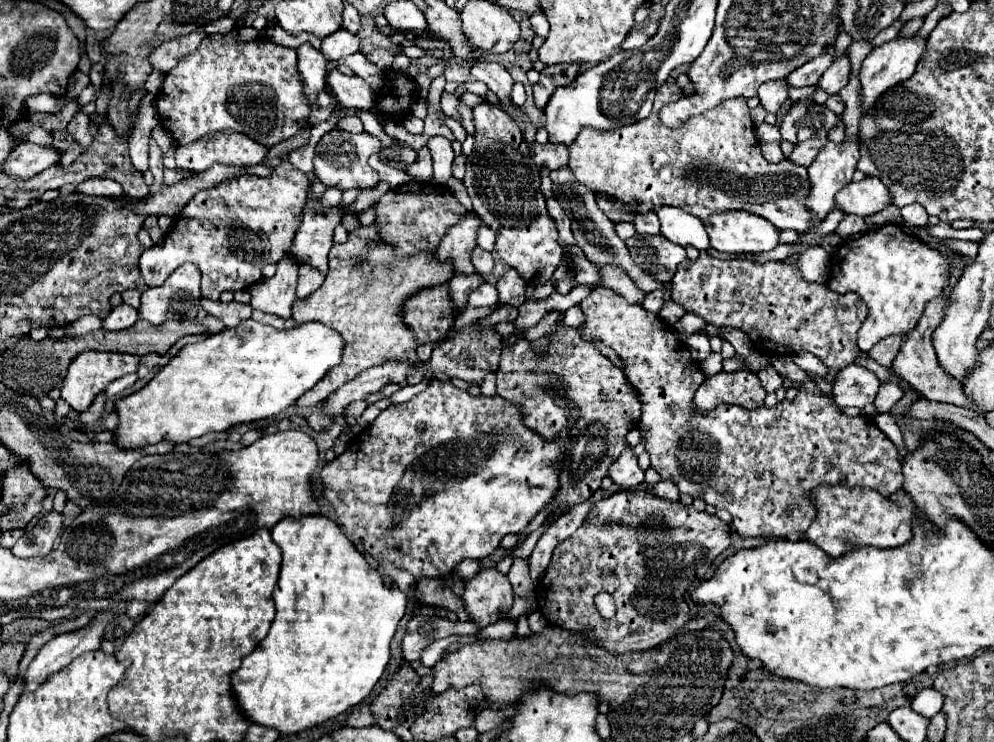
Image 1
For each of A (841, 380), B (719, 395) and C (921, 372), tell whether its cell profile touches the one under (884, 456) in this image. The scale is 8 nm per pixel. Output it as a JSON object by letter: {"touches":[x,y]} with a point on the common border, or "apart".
{"A":{"touches":[836,403]},"B":{"touches":[718,404]},"C":"apart"}

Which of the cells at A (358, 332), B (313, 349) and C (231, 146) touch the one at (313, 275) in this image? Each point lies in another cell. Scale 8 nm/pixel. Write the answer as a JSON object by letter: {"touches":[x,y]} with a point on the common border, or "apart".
{"A":{"touches":[315,290]},"B":"apart","C":"apart"}

